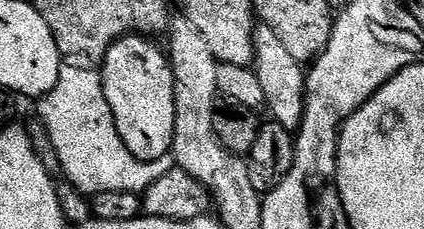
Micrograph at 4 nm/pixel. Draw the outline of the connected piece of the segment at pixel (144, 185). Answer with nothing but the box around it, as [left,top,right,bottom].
[37,65,173,197]

